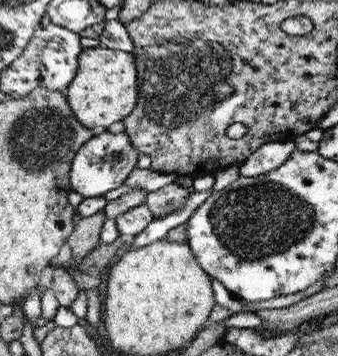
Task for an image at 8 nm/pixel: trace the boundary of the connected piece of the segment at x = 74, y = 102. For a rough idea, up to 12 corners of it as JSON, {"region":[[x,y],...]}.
{"region":[[78,55],[65,94],[78,122],[108,128],[137,107],[137,59]]}

